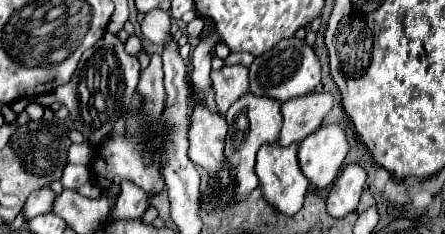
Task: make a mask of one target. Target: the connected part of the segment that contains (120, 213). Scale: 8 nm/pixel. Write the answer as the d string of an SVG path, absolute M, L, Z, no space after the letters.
M123 182L119 198L117 198L115 206L111 208L111 214L115 218L141 218L143 212L151 204L151 196L153 194L145 192L143 188L135 186L131 182Z

